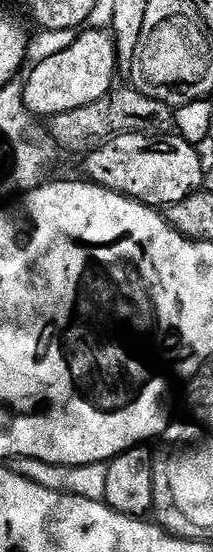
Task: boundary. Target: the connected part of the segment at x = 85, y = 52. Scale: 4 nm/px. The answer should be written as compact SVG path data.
M86 28L77 38L58 54L43 56L41 62L23 81L25 105L37 119L48 119L63 111L75 111L75 107L87 107L95 99L103 99L114 88L113 76L119 73L117 42L112 32L104 28Z

